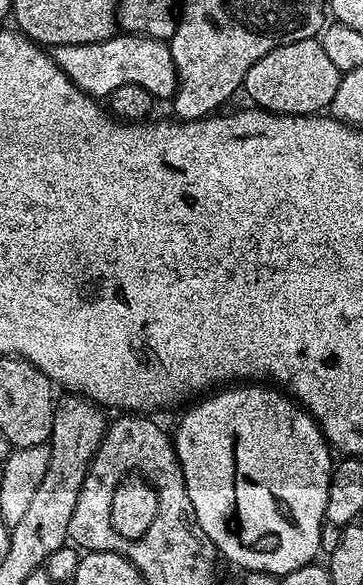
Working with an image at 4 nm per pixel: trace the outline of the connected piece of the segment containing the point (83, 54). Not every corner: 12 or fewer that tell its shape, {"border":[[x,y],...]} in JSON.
{"border":[[116,34],[51,55],[94,98],[128,84],[177,93],[164,40]]}

